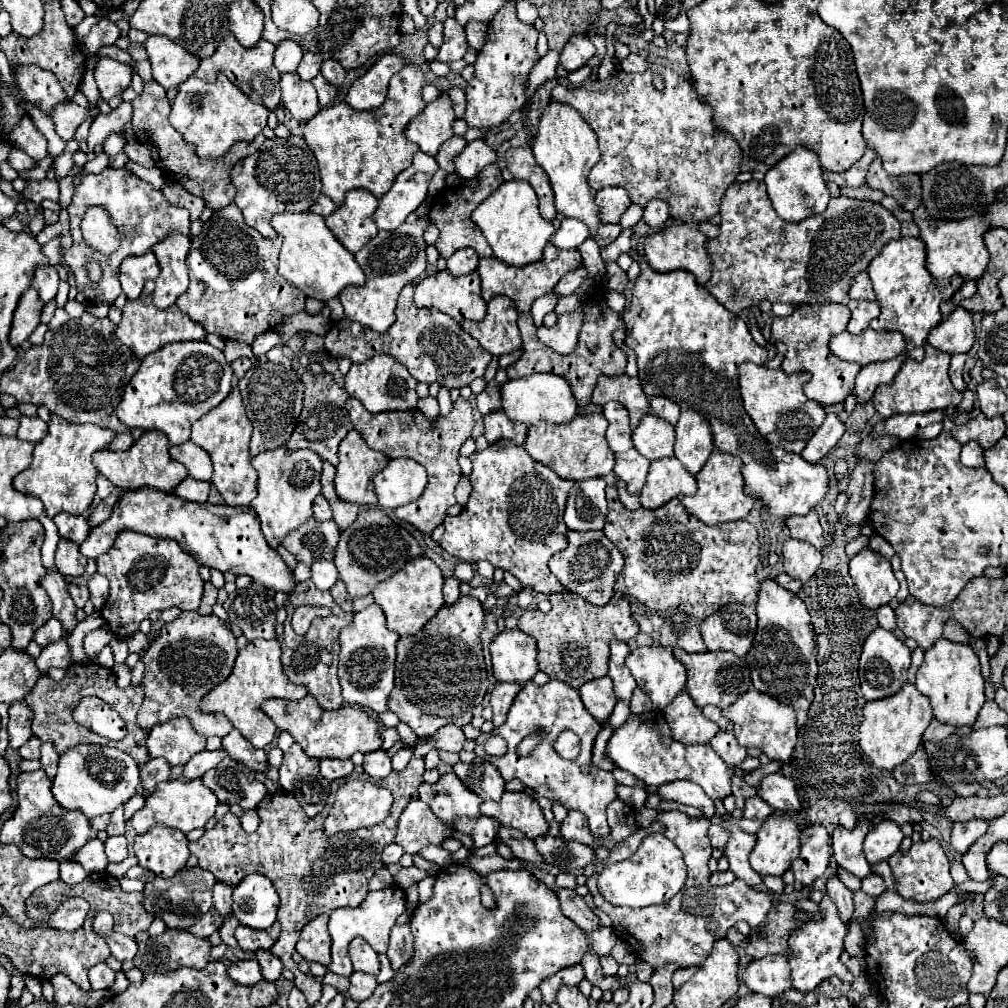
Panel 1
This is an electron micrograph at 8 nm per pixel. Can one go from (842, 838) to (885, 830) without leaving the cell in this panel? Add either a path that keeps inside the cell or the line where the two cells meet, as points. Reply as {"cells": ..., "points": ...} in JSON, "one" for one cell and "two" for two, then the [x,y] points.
{"cells":"two","points":[[872,867],[869,866],[868,860],[865,858],[863,842],[874,824]]}

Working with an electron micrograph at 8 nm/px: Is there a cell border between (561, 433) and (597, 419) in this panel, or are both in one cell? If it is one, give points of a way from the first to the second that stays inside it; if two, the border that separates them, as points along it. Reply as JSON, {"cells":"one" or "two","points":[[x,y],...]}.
{"cells":"one","points":[[576,431]]}

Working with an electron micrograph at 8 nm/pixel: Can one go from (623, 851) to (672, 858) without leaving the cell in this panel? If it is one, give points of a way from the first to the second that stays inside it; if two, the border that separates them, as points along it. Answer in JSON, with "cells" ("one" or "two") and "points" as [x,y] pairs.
{"cells":"two","points":[[671,898],[684,886],[687,869],[683,853],[661,833],[649,834],[638,845],[633,857],[607,864],[597,880]]}

